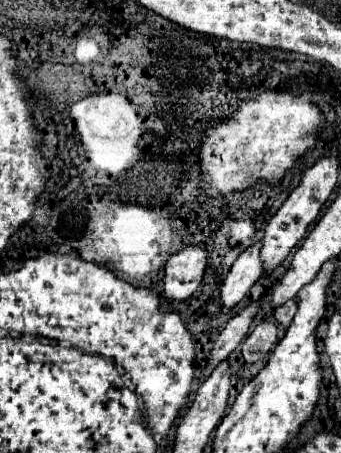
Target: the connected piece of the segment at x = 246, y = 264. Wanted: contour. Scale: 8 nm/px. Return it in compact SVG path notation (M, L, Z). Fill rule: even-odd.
M260 241L250 245L232 265L226 281L222 285L222 311L230 311L240 303L250 287L264 275L264 265L260 265Z

